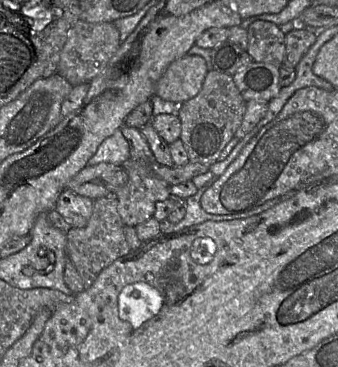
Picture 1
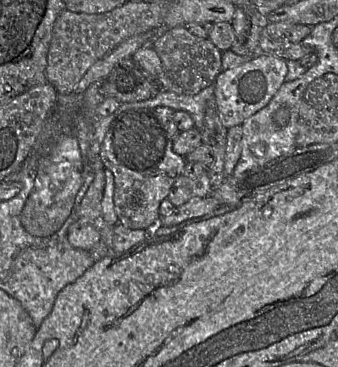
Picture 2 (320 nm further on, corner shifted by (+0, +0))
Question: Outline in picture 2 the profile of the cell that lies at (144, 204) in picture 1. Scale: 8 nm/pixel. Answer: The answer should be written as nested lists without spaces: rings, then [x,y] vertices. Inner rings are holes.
[[[121,103],[111,116],[112,123],[100,146],[100,159],[104,168],[114,177],[113,202],[118,224],[131,230],[152,230],[159,223],[159,206],[168,197],[173,183],[182,175],[186,160],[173,151],[173,140],[159,123],[152,109],[133,108],[132,103]]]

